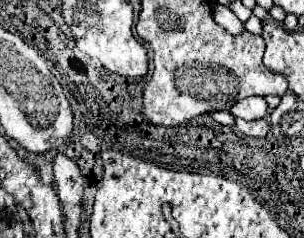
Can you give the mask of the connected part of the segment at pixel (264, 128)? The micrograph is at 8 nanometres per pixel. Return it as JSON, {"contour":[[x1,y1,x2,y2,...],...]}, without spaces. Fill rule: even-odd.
{"contour":[[265,117,259,119,259,121,235,119,235,127,237,127,241,133,249,135,249,137,267,137,267,133,269,133,269,123,267,123]]}

